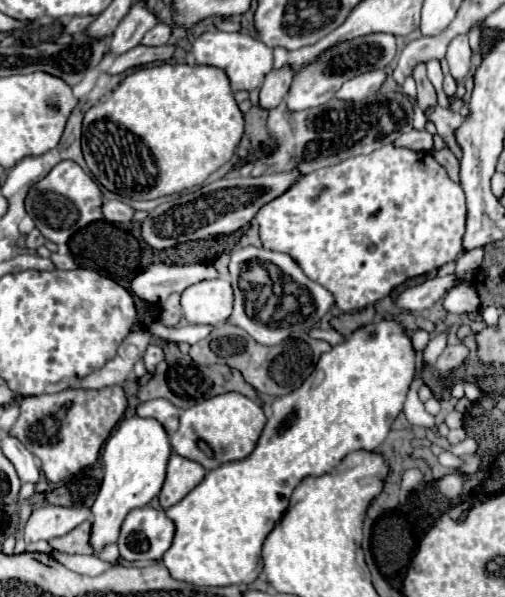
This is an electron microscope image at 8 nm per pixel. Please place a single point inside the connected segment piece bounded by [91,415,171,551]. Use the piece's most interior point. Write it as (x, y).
(135, 456)

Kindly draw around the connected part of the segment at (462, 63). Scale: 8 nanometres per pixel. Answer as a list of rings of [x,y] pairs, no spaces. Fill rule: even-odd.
[[[459,35],[451,41],[447,49],[447,63],[451,77],[455,81],[463,81],[471,69],[471,47],[467,41],[467,35]]]

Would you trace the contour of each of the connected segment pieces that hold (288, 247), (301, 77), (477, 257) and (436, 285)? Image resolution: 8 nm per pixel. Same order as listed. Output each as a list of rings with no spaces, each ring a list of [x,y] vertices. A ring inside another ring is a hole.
[[[387,145],[387,147],[381,147],[379,151],[369,153],[369,155],[357,155],[355,159],[345,159],[343,163],[323,167],[319,171],[313,171],[313,173],[301,177],[287,193],[273,199],[271,203],[267,203],[257,213],[255,219],[259,223],[259,235],[261,235],[261,241],[263,241],[263,249],[279,251],[279,253],[287,253],[287,255],[295,257],[309,279],[317,281],[319,285],[323,285],[327,291],[331,291],[335,295],[337,307],[341,311],[353,311],[353,309],[363,309],[365,305],[371,305],[379,299],[387,297],[393,289],[403,285],[407,279],[431,273],[431,271],[439,269],[441,265],[453,261],[463,251],[461,249],[461,239],[463,239],[463,233],[465,233],[465,217],[467,217],[467,209],[465,209],[463,189],[459,187],[459,183],[453,183],[449,179],[447,171],[429,153],[417,153],[417,151],[411,151],[411,149],[405,149],[405,147]]]
[[[373,33],[373,35],[349,39],[335,47],[329,47],[327,51],[323,51],[323,55],[319,55],[319,59],[315,63],[311,63],[295,73],[291,89],[287,93],[289,111],[305,111],[305,109],[327,103],[329,99],[335,97],[335,91],[339,91],[339,87],[345,81],[349,81],[361,73],[373,71],[373,69],[385,69],[391,63],[391,59],[395,57],[395,51],[397,51],[395,37],[387,35],[387,33]]]
[[[473,249],[473,251],[461,253],[461,255],[455,259],[457,265],[455,265],[455,273],[453,273],[453,275],[463,283],[465,275],[481,265],[481,259],[483,259],[483,249]]]
[[[453,275],[433,277],[423,281],[421,285],[403,289],[399,295],[395,295],[393,303],[407,311],[423,311],[423,309],[429,309],[433,303],[437,303],[455,283],[457,281]]]

